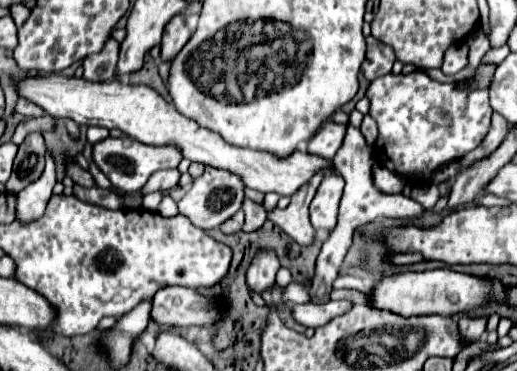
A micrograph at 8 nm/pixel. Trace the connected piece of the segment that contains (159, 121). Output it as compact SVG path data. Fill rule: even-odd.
M48 74L48 76L26 76L20 78L16 84L16 92L20 98L34 102L46 114L54 118L70 118L82 126L102 126L102 128L118 128L124 134L140 140L142 144L174 144L184 158L190 162L200 162L204 166L228 170L242 178L244 186L258 190L262 194L276 192L280 196L292 196L302 184L306 184L314 172L326 168L328 160L294 150L286 158L278 158L270 152L258 152L248 148L238 148L222 140L218 132L198 126L194 120L182 116L172 104L168 104L158 92L150 86L128 84L122 80L110 82L90 82L86 78L66 78L62 74Z

